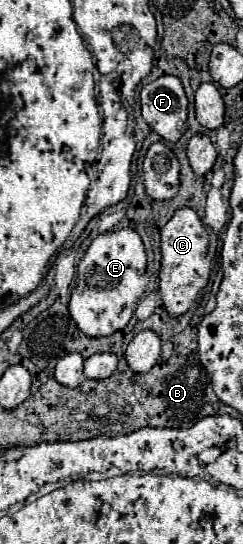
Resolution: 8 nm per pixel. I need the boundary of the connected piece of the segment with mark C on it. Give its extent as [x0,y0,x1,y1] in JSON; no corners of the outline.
[160,208,212,316]

